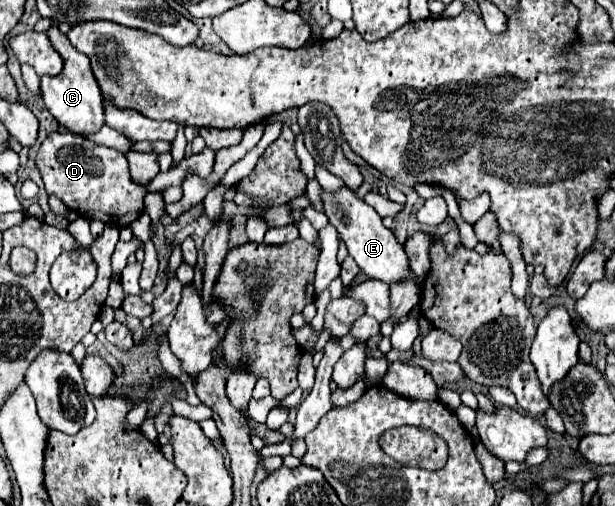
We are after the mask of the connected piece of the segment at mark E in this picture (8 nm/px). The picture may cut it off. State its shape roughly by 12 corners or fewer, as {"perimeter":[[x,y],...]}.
{"perimeter":[[348,187],[324,213],[366,277],[412,277],[404,247]]}

